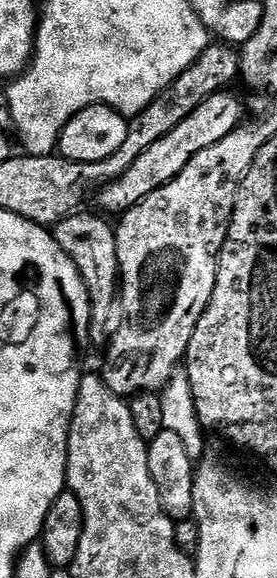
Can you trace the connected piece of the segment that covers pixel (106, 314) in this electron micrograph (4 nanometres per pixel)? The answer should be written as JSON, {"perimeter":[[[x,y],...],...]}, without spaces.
{"perimeter":[[[81,210],[71,214],[57,223],[52,233],[60,248],[76,264],[86,288],[90,304],[90,342],[103,345],[108,338],[108,322],[110,316],[112,320],[117,299],[119,260],[113,225],[109,225],[105,217],[102,219],[87,212]]]}

